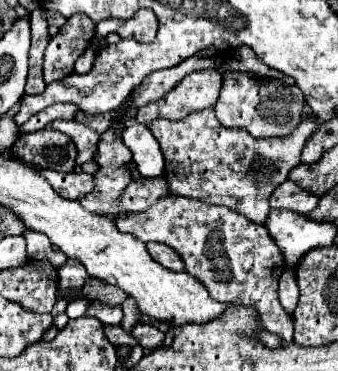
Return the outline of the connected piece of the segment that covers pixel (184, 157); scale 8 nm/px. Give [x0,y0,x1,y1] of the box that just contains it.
[149,108,319,224]

